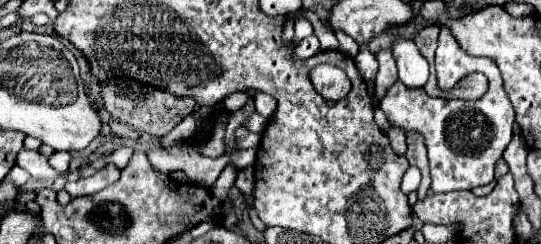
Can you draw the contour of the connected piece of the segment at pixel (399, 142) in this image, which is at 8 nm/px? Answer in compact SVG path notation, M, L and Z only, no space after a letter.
M390 129L390 131L388 131L388 139L390 139L392 149L394 149L398 155L404 155L404 153L406 153L406 135L404 135L404 131L394 131L394 129Z

